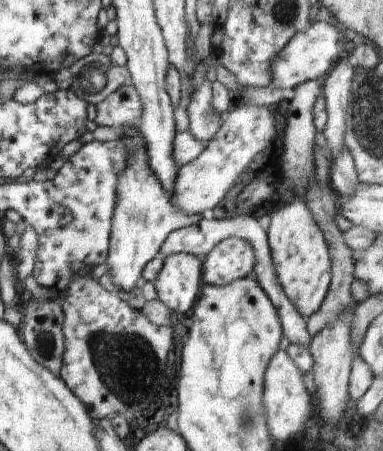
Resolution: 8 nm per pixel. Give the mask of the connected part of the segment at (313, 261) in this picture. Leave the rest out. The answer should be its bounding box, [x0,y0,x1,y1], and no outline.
[266,196,332,319]

